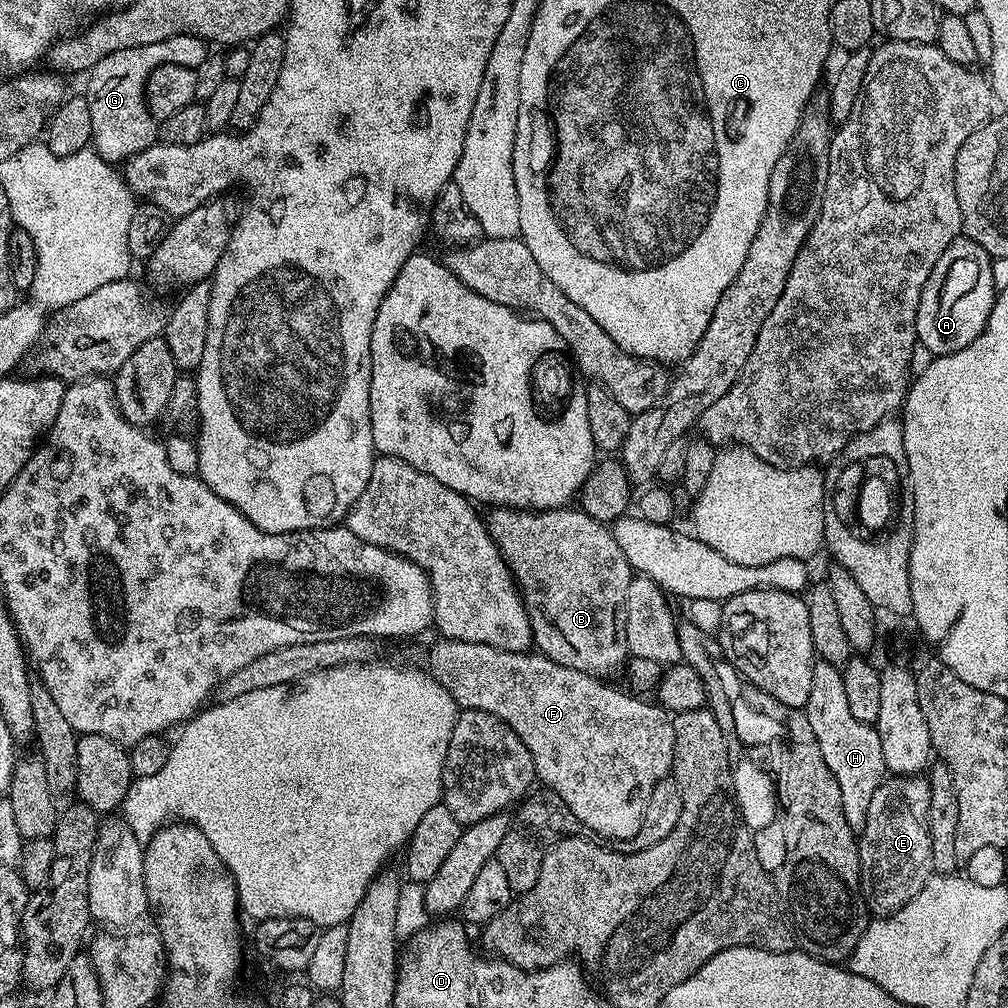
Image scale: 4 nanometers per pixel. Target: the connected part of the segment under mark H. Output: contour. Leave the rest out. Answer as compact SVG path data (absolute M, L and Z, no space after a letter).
M817 659L812 666L810 682L810 698L806 705L814 738L818 738L818 746L822 750L822 758L826 758L826 766L830 766L830 774L838 782L838 791L842 794L842 814L846 814L846 822L853 832L859 834L866 826L866 810L870 806L870 798L874 798L874 790L886 778L884 759L882 758L882 741L878 739L875 727L866 722L858 722L850 711L850 702L846 699L846 682L841 669L830 666L830 662Z

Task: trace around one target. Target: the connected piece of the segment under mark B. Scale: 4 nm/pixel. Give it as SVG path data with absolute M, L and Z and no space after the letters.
M496 506L489 512L492 513L486 516L488 533L494 538L512 572L516 587L520 589L520 599L530 618L532 642L539 655L550 658L550 662L558 662L558 666L570 666L570 670L585 672L597 678L608 678L611 672L619 673L629 658L624 595L634 573L611 527L590 518L576 506L539 510Z

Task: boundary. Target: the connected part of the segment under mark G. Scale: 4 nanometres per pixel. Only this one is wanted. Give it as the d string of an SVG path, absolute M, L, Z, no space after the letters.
M178 34L174 38L166 38L166 42L150 42L150 46L134 46L130 50L118 50L102 58L102 62L93 66L87 77L86 95L90 102L92 123L91 147L96 149L102 159L116 166L157 143L158 128L155 123L150 122L148 103L144 101L150 74L163 64L197 69L208 55L210 48L205 41L190 34Z

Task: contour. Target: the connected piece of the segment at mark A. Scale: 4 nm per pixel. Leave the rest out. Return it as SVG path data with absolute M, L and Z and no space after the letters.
M967 238L950 242L942 258L938 258L935 270L922 290L916 311L916 339L932 352L933 357L954 354L970 346L970 342L982 334L998 295L992 262L993 257L988 256L978 242Z

